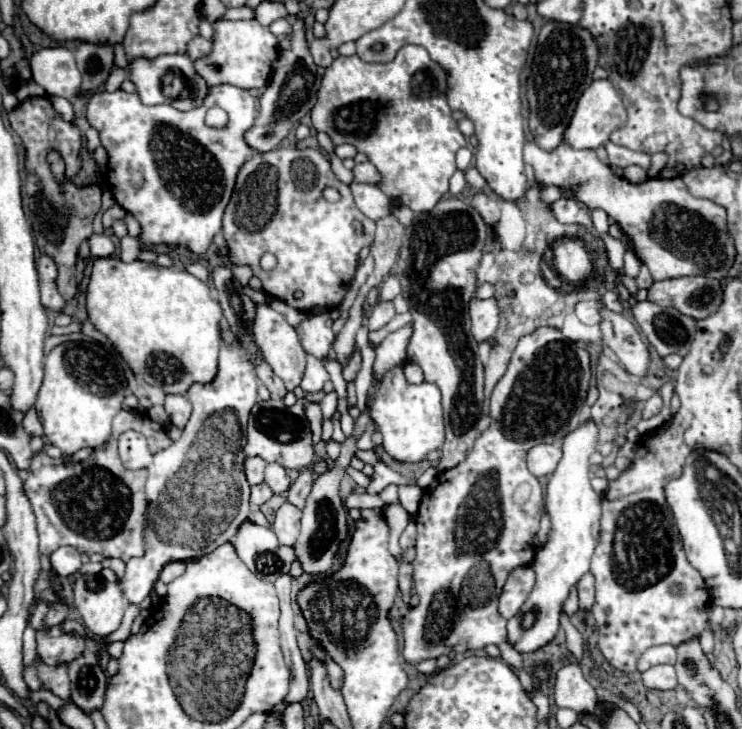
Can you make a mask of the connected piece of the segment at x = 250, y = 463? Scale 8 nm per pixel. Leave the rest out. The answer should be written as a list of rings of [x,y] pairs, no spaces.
[[[247,457],[245,459],[245,473],[247,473],[247,481],[249,485],[259,485],[263,483],[263,471],[265,471],[265,461],[259,457]]]

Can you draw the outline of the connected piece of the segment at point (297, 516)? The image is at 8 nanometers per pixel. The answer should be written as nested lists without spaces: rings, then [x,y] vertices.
[[[285,501],[275,515],[275,521],[271,525],[271,531],[277,535],[279,543],[293,545],[299,535],[299,523],[301,523],[301,509]]]

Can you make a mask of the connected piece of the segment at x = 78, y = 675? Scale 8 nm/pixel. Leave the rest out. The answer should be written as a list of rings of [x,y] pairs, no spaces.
[[[87,639],[87,647],[83,655],[69,665],[71,699],[85,713],[101,709],[107,689],[107,677],[99,667],[95,653],[99,653],[97,643]]]

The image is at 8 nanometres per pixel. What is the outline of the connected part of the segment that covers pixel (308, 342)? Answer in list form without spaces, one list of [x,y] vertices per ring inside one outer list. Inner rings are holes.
[[[329,311],[309,313],[299,327],[299,341],[305,353],[317,359],[323,359],[327,355],[335,339],[335,333],[331,331],[331,327],[327,327],[327,319],[329,319]]]

